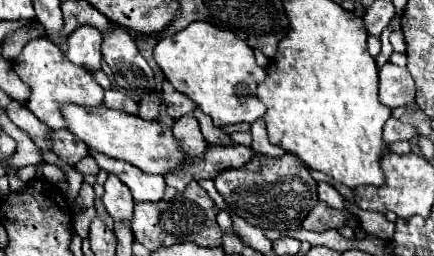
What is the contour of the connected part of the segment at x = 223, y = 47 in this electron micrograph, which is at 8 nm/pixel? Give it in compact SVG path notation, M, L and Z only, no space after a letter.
M205 21L191 23L171 37L161 37L153 51L153 59L161 67L165 79L179 89L179 93L195 101L195 105L213 119L215 127L243 121L253 123L265 115L265 105L255 97L255 87L265 79L265 69L255 63L253 49L233 31L219 29Z

